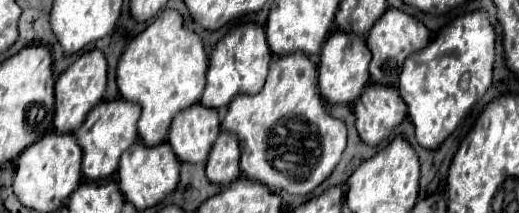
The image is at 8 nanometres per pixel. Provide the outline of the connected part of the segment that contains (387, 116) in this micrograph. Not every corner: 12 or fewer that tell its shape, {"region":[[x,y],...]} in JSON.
{"region":[[368,83],[352,103],[364,143],[378,145],[406,117],[394,87]]}

